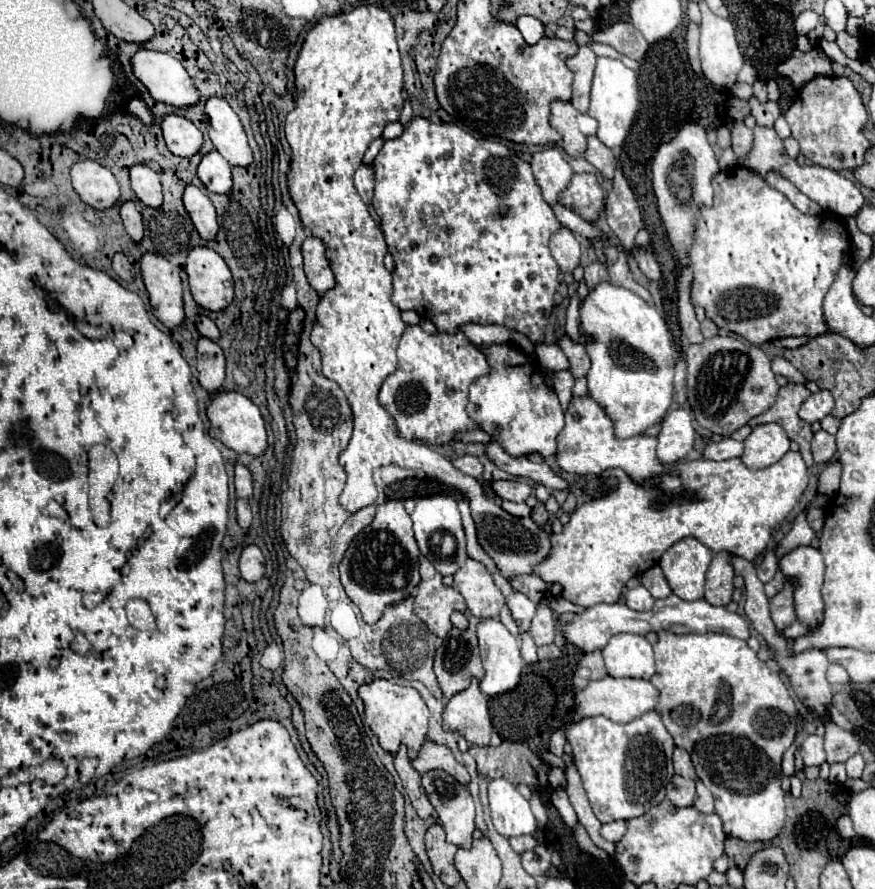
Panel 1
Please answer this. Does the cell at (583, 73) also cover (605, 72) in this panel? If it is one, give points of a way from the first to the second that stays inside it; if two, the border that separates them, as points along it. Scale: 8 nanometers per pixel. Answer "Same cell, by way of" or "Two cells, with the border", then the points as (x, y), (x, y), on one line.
Two cells, with the border (588, 113), (591, 98), (591, 85), (593, 82), (593, 75), (597, 57)

